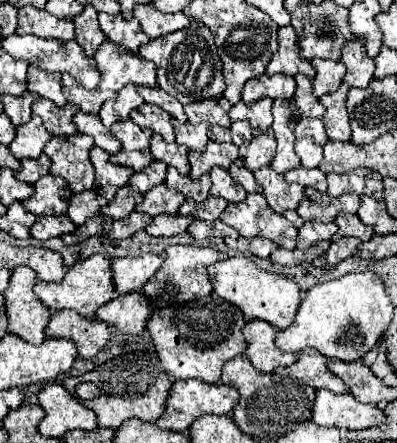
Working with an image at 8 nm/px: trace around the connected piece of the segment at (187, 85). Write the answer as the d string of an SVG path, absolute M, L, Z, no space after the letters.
M193 21L183 31L175 31L157 39L151 39L147 45L139 47L143 59L157 65L157 85L167 91L171 97L179 99L183 105L195 103L207 97L221 97L225 81L221 73L221 59L217 57L217 47L213 33L199 21Z

